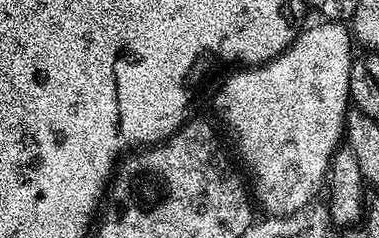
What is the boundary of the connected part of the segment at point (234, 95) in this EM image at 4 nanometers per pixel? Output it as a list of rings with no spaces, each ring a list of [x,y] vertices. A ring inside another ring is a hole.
[[[324,19],[318,22],[310,29],[302,28],[278,57],[256,67],[241,67],[230,72],[233,74],[213,97],[213,105],[242,163],[249,168],[248,180],[256,204],[274,217],[298,213],[303,207],[314,204],[316,197],[313,196],[326,184],[333,151],[345,136],[345,114],[351,108],[349,72],[355,56],[355,41],[348,24]]]

